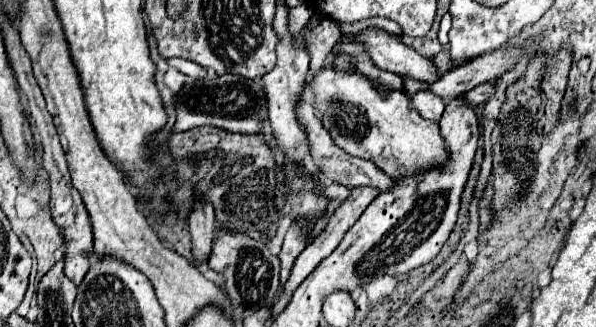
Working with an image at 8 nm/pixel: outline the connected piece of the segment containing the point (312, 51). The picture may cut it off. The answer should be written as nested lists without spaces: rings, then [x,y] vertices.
[[[323,19],[315,27],[305,25],[301,35],[303,35],[303,39],[305,39],[307,47],[309,47],[307,51],[311,55],[311,73],[315,73],[319,67],[325,65],[325,57],[339,43],[341,31],[339,31],[339,27],[331,19]]]

